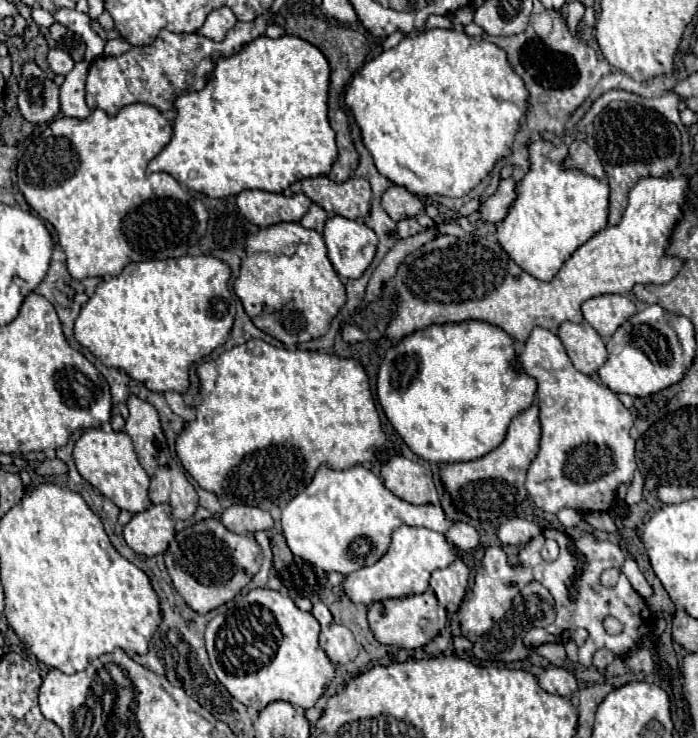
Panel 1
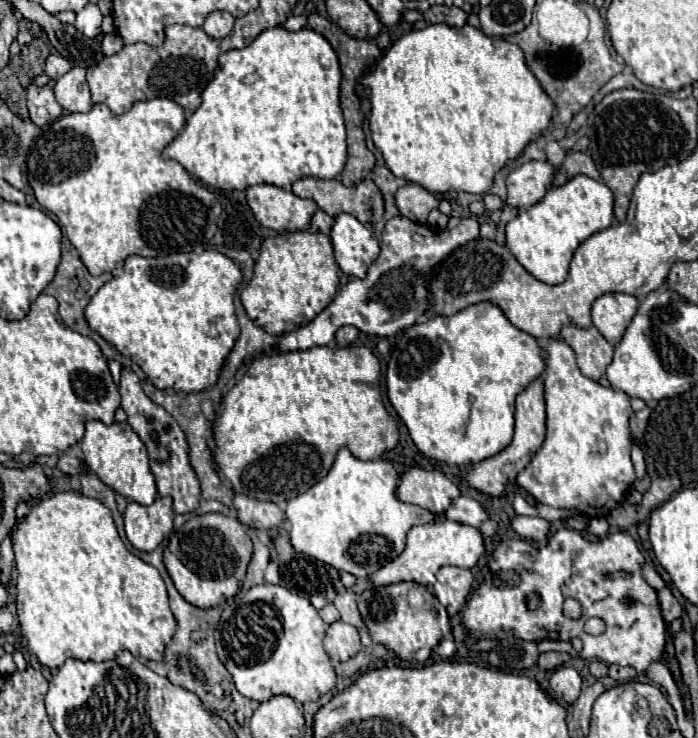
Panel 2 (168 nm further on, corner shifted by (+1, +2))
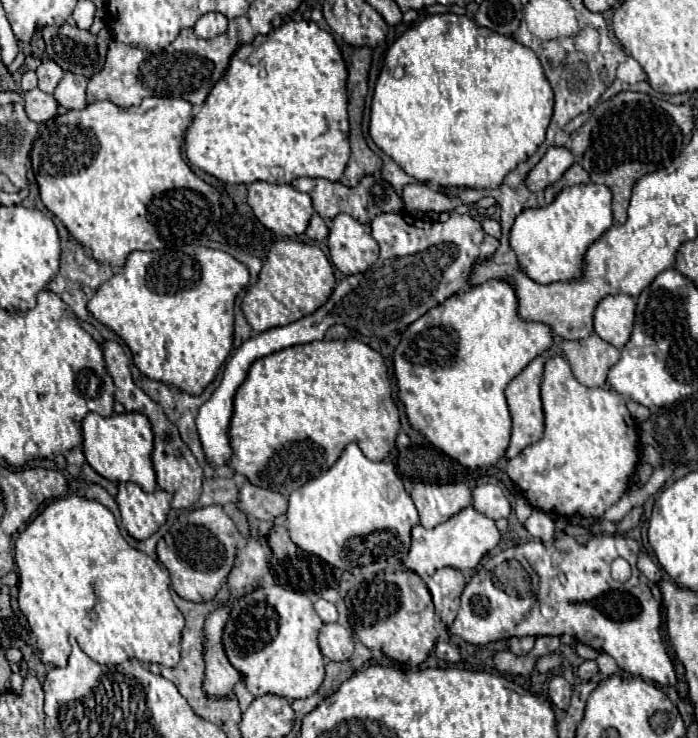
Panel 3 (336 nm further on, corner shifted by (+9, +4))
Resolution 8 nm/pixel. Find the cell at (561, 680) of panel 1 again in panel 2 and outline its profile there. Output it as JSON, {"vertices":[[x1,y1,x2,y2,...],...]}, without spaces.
{"vertices":[[570,667,556,669,556,673,550,679,552,693,564,703,574,703,578,699,580,685,582,685,580,675,576,673,576,669,570,669]]}

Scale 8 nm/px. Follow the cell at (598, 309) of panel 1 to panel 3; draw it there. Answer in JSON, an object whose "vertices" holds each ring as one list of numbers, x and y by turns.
{"vertices":[[626,293,604,297,594,311,594,331,604,341,620,349,630,339,634,309,636,309,636,299]]}

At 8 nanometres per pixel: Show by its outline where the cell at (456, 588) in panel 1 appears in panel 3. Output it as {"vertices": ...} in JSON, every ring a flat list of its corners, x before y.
{"vertices":[[442,567,428,579,428,589,432,593,436,613,448,627,452,625,458,613,460,595,464,591,464,585,466,585,464,575,454,567]]}

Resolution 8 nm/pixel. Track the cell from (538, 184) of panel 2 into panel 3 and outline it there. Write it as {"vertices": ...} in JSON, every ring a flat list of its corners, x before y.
{"vertices":[[550,147,546,151,546,155,530,169,530,173,526,175,526,187,532,193,542,191,544,187,552,185,554,181,558,181,558,177,562,177,562,173,574,163,574,155,564,149,564,147]]}

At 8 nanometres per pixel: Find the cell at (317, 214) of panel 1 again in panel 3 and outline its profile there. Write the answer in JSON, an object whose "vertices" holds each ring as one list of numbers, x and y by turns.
{"vertices":[[318,213,312,215,312,219,308,223,308,229,306,229,306,235,312,241,324,241,328,237,328,225,326,225,326,221]]}

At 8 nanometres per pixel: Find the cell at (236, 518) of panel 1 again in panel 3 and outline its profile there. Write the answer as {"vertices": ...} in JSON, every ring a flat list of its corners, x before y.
{"vertices":[[244,483,238,493,238,509,250,519,272,521,286,513,286,499,270,489,258,489,250,483]]}

